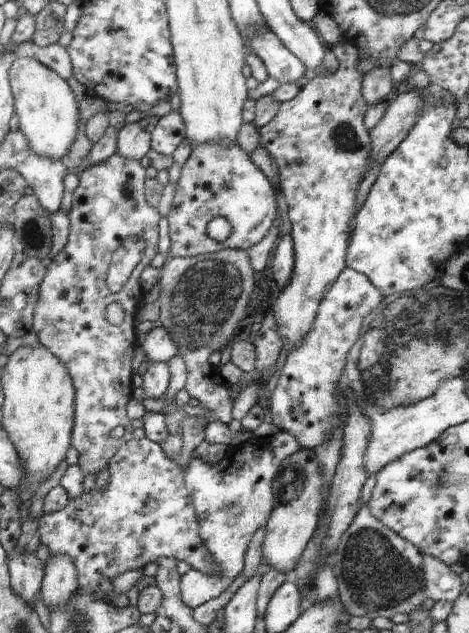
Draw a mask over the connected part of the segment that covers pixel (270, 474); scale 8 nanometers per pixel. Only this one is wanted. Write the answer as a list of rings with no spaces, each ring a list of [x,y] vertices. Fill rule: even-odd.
[[[277,431],[277,434],[271,437],[252,438],[246,444],[241,445],[236,453],[230,453],[216,465],[203,462],[201,457],[190,459],[189,467],[185,471],[185,485],[188,486],[191,498],[195,502],[201,537],[216,565],[216,574],[206,574],[201,570],[191,568],[183,575],[182,596],[186,605],[192,610],[207,603],[209,599],[219,597],[231,585],[231,581],[241,573],[247,545],[257,529],[266,525],[270,510],[275,509],[275,501],[278,501],[282,492],[282,484],[279,480],[281,473],[287,465],[293,463],[289,461],[289,457],[293,457],[293,453],[299,448],[303,447],[298,444],[293,434]]]

